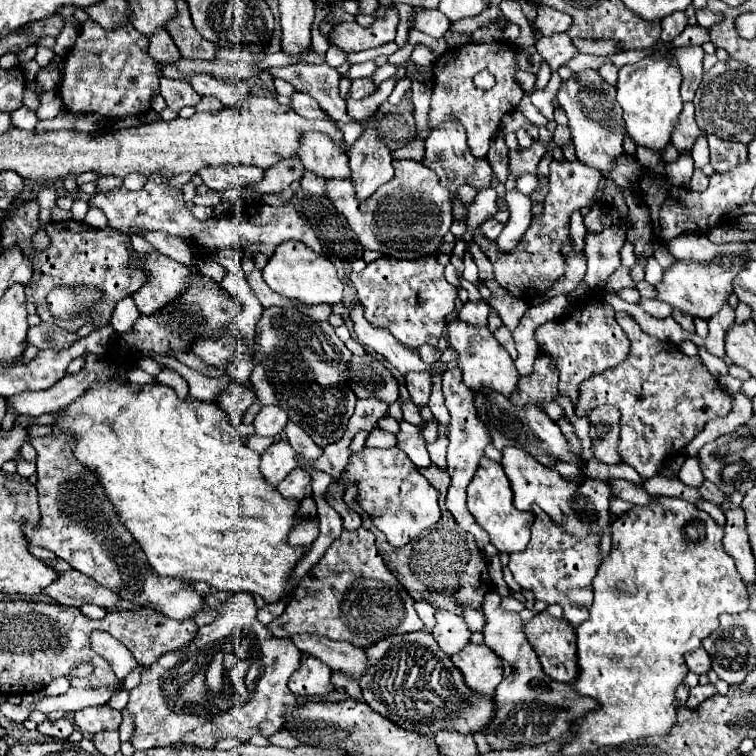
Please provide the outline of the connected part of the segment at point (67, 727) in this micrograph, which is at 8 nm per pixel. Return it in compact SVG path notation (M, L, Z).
M69 718L45 720L45 722L37 724L37 730L45 736L51 736L51 738L57 738L57 740L67 740L69 734L75 730L75 724Z

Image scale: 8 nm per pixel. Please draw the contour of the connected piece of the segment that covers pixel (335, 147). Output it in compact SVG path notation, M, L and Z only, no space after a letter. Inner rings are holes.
M309 132L309 136L301 136L301 150L297 150L297 156L301 158L305 170L315 172L321 178L349 178L349 164L347 164L347 154L339 144L333 144L329 136Z

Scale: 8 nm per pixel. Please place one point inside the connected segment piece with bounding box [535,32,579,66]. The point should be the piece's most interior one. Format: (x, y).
(565, 50)

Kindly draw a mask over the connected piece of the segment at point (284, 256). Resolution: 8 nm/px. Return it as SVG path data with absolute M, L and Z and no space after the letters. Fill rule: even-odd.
M303 242L279 244L273 256L269 258L267 266L263 268L263 280L273 292L299 300L301 304L335 304L341 302L343 296L343 284L337 276L335 264L329 258L315 254Z

